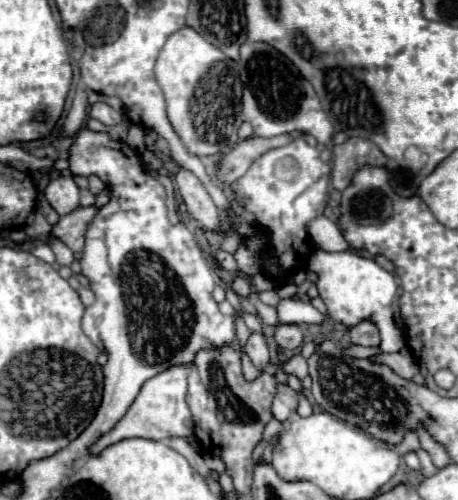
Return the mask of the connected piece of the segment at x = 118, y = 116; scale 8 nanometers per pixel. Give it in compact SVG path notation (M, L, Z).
M96 102L96 104L92 104L90 110L88 110L88 114L90 114L94 120L102 122L104 126L116 126L116 124L120 124L122 118L124 118L122 110L114 110L114 108L108 106L106 102Z

